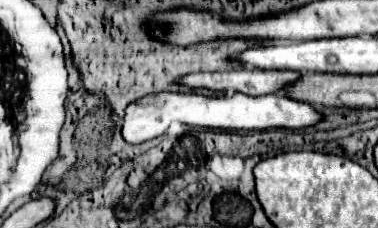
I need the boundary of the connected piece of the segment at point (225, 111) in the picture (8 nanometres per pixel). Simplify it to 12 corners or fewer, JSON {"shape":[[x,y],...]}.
{"shape":[[162,91],[126,107],[122,137],[142,143],[172,121],[302,129],[320,107],[288,95]]}

